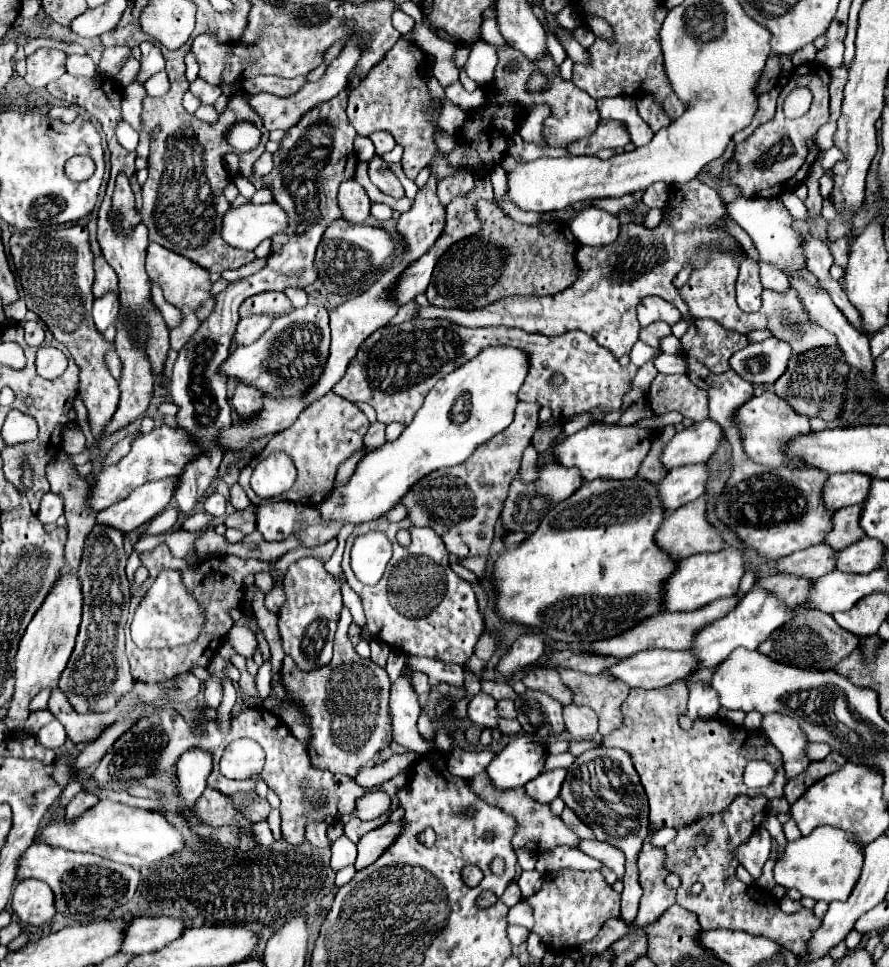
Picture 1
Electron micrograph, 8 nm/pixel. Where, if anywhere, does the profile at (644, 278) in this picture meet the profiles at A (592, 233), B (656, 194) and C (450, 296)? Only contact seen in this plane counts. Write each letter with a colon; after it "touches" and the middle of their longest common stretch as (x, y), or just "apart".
A: touches (615, 239)
B: touches (667, 197)
C: touches (517, 295)

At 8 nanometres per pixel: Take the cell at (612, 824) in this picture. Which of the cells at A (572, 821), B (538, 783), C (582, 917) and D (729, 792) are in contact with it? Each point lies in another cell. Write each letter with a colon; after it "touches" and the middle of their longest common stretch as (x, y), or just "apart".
A: touches (582, 821)
B: touches (562, 782)
C: touches (620, 906)
D: touches (636, 773)

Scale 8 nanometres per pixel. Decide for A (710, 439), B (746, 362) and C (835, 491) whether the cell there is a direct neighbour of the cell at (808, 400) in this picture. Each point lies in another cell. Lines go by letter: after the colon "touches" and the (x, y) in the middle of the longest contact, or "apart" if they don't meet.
A: apart
B: touches (784, 370)
C: apart

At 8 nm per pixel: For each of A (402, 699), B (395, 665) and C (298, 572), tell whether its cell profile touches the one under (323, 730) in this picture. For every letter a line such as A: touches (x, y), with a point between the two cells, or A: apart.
A: touches (389, 711)
B: touches (387, 675)
C: touches (331, 653)

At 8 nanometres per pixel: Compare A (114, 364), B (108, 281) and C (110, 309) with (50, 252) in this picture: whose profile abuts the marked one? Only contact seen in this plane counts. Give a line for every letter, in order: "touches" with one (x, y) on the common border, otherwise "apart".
A: touches (107, 366)
B: touches (94, 277)
C: touches (93, 319)

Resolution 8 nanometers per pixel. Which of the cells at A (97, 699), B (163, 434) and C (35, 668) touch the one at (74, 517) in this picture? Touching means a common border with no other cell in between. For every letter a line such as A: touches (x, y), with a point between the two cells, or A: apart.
A: touches (83, 547)
B: touches (88, 500)
C: touches (70, 571)

